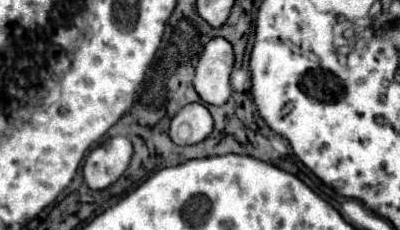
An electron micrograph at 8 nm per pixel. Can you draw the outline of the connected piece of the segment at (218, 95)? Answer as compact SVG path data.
M211 39L195 69L195 91L205 103L225 105L231 97L229 75L235 63L233 45L227 39Z

